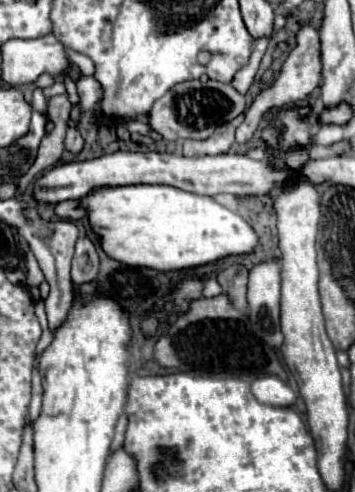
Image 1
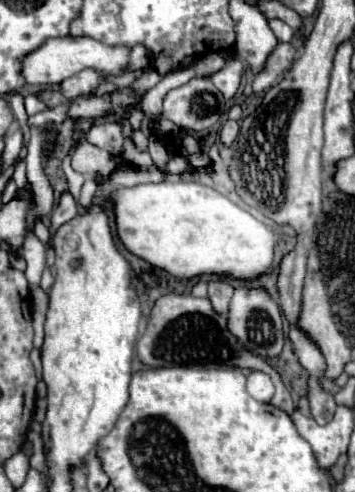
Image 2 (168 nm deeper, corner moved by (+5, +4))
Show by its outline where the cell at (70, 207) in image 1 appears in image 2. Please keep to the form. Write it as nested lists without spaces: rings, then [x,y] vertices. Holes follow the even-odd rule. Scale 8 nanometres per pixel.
[[[87,178],[87,180],[85,180],[85,184],[83,184],[83,188],[81,188],[81,196],[79,196],[81,206],[85,206],[85,208],[89,206],[89,202],[91,202],[91,198],[93,198],[95,190],[97,190],[97,182],[95,182],[95,180],[91,180],[91,178]]]

